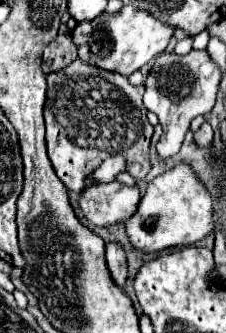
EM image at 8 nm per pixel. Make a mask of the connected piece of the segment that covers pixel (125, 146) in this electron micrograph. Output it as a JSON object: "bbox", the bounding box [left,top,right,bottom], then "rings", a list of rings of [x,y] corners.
{"bbox":[45,59,153,187],"rings":[[[75,59],[67,69],[47,75],[47,107],[45,107],[45,125],[47,125],[47,151],[53,163],[57,177],[69,187],[83,187],[85,179],[103,163],[105,157],[123,155],[127,159],[127,171],[135,181],[145,179],[151,169],[149,161],[149,143],[153,137],[153,127],[147,121],[147,109],[143,105],[143,85],[135,87],[127,77],[99,67],[87,67]]]}

